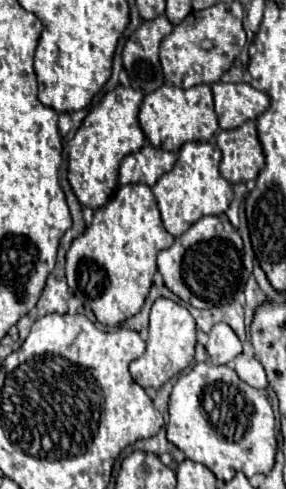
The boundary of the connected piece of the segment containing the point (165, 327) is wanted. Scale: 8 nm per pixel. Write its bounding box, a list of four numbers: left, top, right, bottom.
[130,298,196,388]

